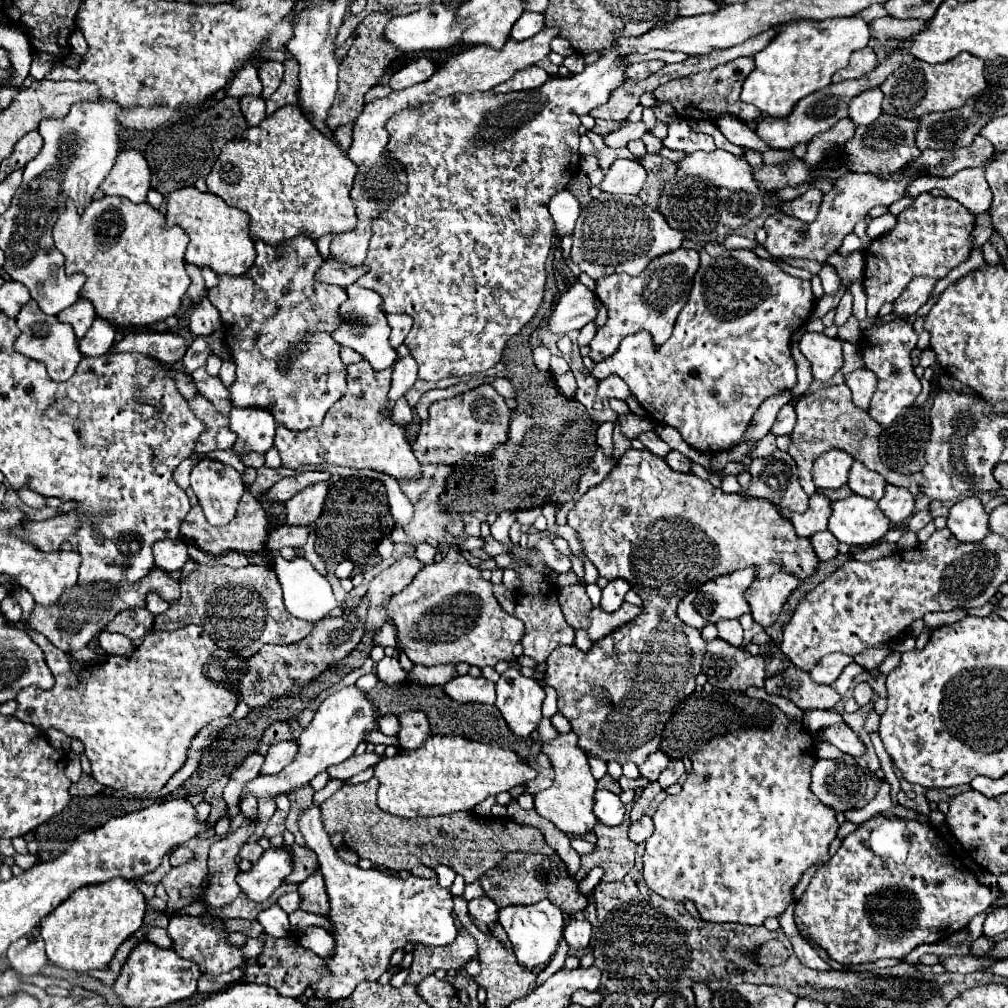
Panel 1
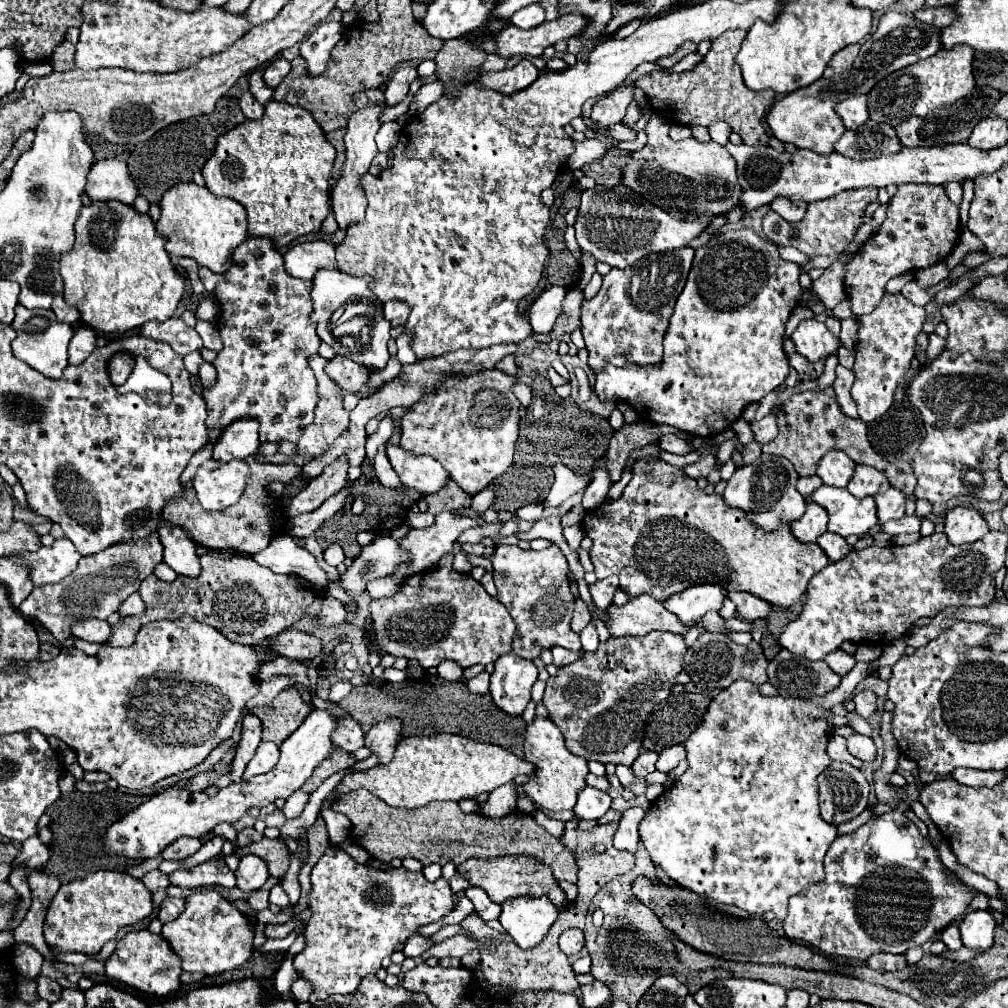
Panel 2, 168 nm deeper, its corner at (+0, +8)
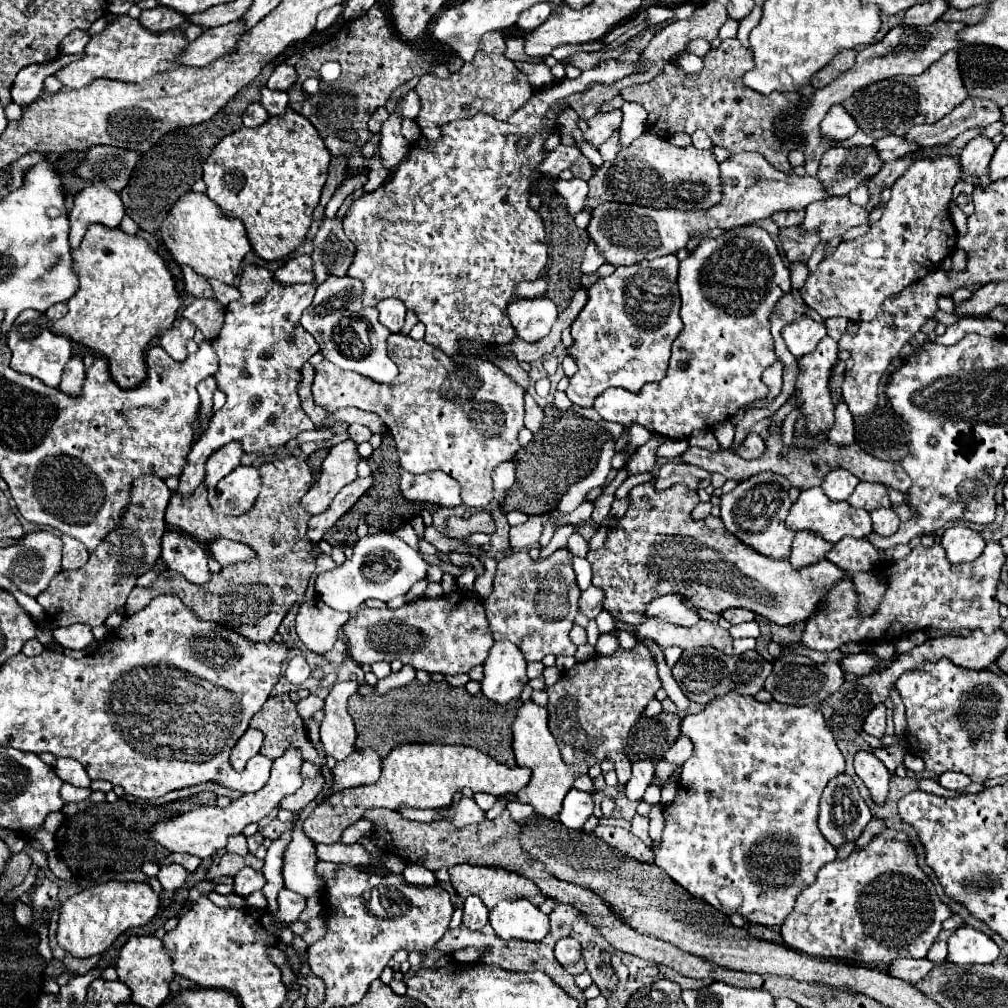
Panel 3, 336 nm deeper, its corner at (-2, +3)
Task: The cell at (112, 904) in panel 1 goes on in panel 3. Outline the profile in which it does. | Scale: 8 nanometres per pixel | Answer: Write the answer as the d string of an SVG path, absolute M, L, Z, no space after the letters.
M107 881L69 897L61 907L57 939L73 957L103 953L129 927L143 927L159 913L159 895L147 883Z

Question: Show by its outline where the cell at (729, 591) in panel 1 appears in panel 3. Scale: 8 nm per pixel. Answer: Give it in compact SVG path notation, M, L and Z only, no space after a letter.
M663 595L651 601L645 609L645 617L655 617L659 621L667 621L673 625L691 627L699 621L699 615L695 609L687 607L679 595Z

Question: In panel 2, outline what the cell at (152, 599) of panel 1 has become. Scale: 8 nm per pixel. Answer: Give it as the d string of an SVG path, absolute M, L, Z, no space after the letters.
M135 592L135 594L131 594L131 596L119 606L119 612L121 612L123 616L131 616L131 614L145 612L145 602L141 602L141 596L137 596L137 592Z

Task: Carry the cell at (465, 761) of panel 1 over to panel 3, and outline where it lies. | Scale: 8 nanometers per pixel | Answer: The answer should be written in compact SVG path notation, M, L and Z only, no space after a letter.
M407 743L393 749L381 765L381 777L373 785L351 787L333 793L327 801L321 801L313 813L303 821L303 831L313 843L339 843L341 833L359 821L363 813L371 807L399 809L399 807L415 807L415 809L443 809L451 805L453 795L463 787L473 789L475 793L491 793L491 795L507 795L519 793L529 785L531 771L523 767L507 767L493 761L489 755L479 753L473 747L465 745L439 745L439 743Z

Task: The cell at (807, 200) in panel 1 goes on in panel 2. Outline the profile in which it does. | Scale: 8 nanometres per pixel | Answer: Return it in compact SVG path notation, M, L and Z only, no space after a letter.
M777 198L777 200L773 200L771 210L775 210L787 222L797 222L797 220L801 220L805 216L807 204L805 204L805 200L785 200L785 198Z

